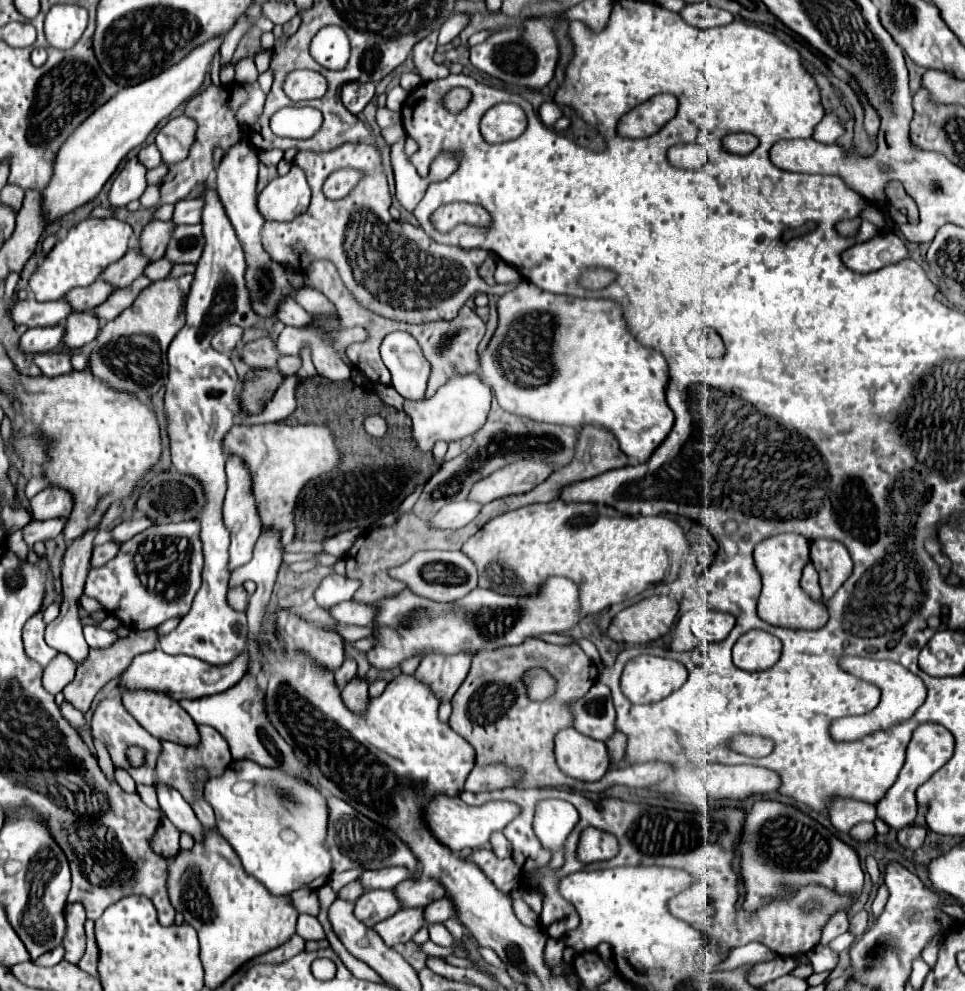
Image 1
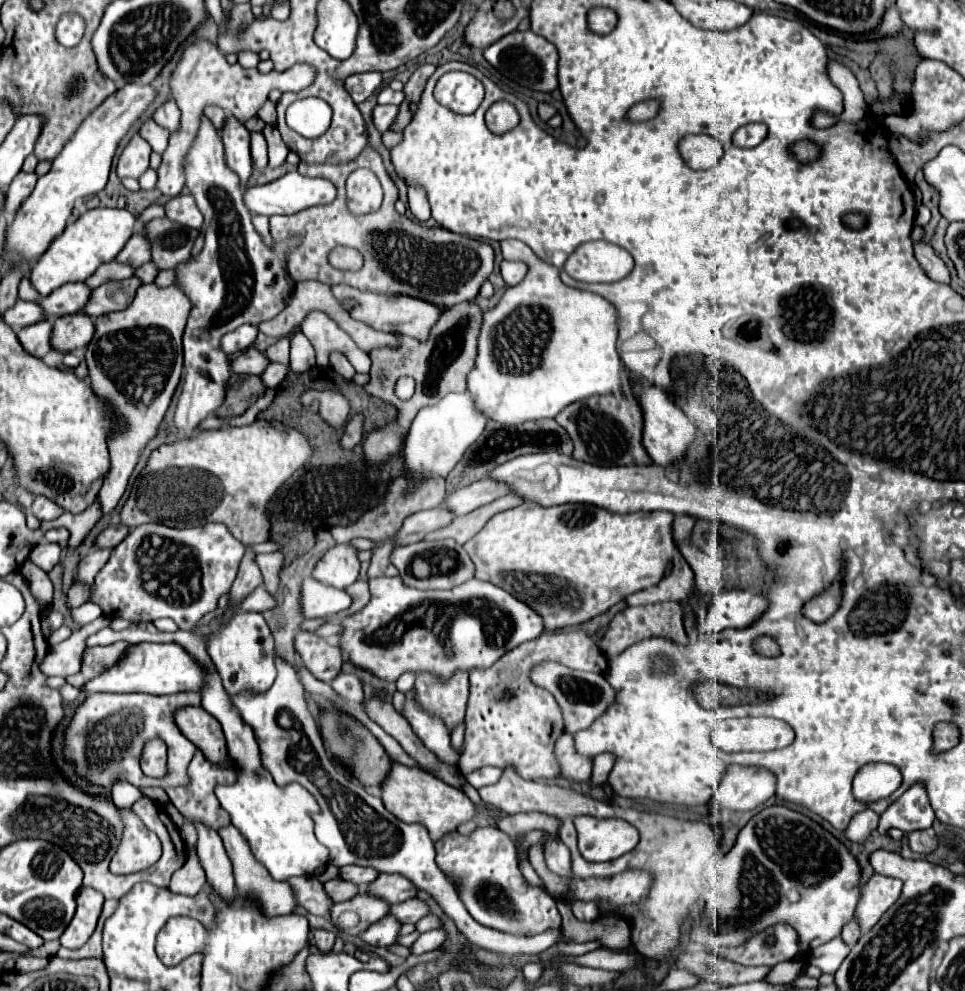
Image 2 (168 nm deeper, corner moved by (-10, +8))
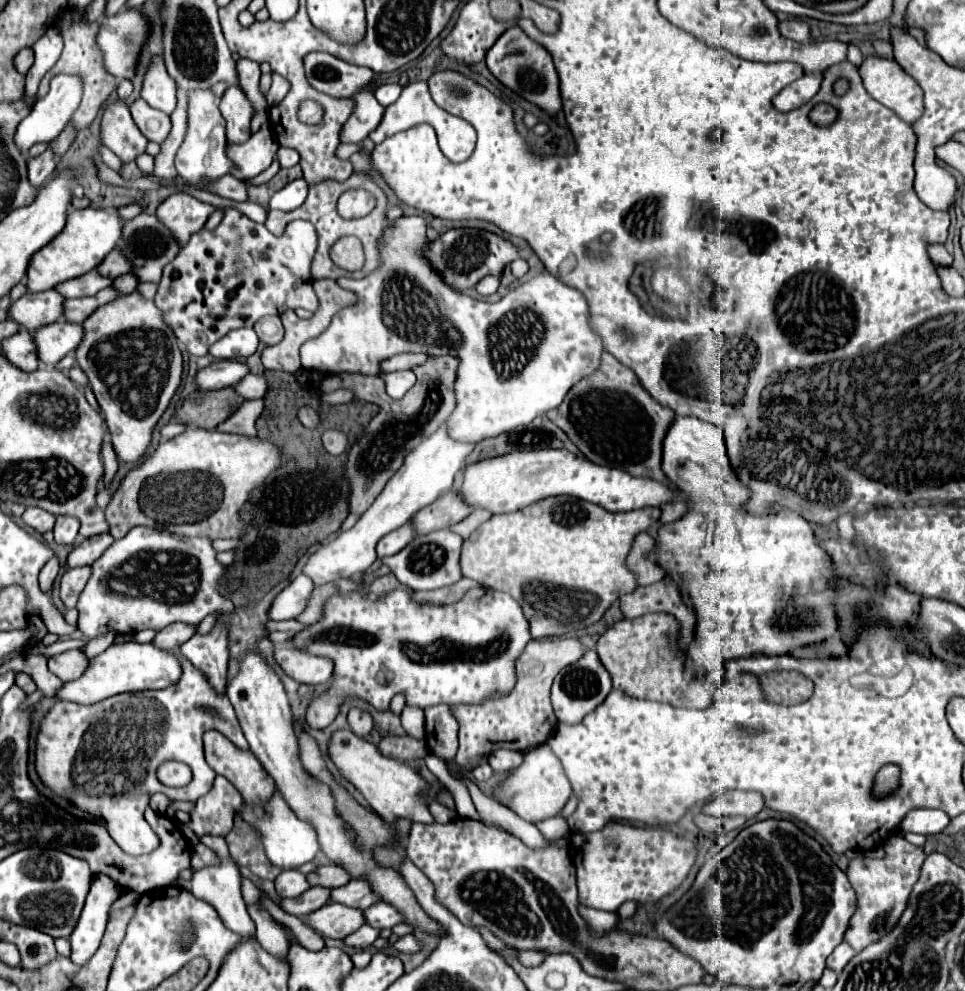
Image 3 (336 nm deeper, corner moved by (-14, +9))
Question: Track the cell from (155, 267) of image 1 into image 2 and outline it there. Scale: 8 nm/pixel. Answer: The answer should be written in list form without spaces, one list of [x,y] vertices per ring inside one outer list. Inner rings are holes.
[[[148,262],[148,264],[144,264],[144,266],[140,266],[140,268],[136,270],[136,276],[138,276],[144,284],[148,284],[148,282],[154,282],[154,280],[156,280],[158,272],[160,272],[160,268],[156,268],[154,262]]]

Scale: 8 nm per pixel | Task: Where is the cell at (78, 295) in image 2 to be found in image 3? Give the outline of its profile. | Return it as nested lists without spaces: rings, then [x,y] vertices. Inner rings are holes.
[[[54,289],[40,293],[26,293],[18,301],[12,301],[8,307],[8,319],[16,321],[28,331],[46,327],[62,317],[64,297]]]

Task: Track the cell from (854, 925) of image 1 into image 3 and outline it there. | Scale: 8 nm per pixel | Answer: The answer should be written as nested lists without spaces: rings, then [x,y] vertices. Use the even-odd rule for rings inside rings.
[[[840,943],[840,945],[834,949],[834,953],[826,959],[826,967],[832,969],[834,973],[840,973],[840,971],[848,965],[848,961],[850,961],[852,957],[854,957],[852,947],[848,947],[848,943]]]

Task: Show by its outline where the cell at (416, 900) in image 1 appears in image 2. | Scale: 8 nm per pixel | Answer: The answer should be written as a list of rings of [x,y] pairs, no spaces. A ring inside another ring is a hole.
[[[380,874],[378,880],[372,882],[372,888],[368,888],[368,892],[390,900],[390,904],[400,904],[414,898],[418,894],[418,888],[402,874]]]

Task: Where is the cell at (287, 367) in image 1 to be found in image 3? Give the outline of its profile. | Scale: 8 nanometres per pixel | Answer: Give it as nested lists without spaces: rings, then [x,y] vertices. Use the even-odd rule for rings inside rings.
[[[246,375],[234,385],[236,393],[242,395],[246,401],[262,399],[266,393],[266,379],[262,375]]]

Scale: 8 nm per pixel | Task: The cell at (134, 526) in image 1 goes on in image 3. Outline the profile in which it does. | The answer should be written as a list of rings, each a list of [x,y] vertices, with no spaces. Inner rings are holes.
[[[96,535],[92,539],[84,539],[78,547],[74,547],[66,559],[66,567],[84,567],[84,565],[92,565],[110,545],[112,545],[114,537],[108,535]]]

